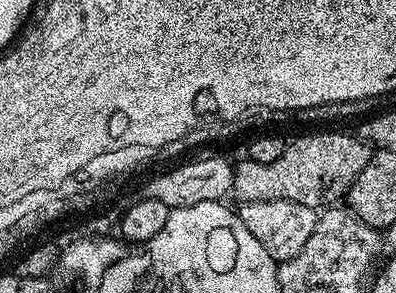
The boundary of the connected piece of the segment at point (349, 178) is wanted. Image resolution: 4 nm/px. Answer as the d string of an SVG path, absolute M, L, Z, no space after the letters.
M353 132L306 133L295 141L291 140L284 155L280 155L280 159L275 159L273 163L256 163L249 159L237 162L234 165L232 193L242 203L291 201L304 203L317 210L337 202L334 201L337 197L345 198L349 194L351 183L358 178L360 171L364 171L364 167L368 167L371 152L371 146Z

